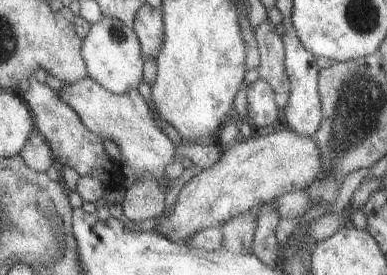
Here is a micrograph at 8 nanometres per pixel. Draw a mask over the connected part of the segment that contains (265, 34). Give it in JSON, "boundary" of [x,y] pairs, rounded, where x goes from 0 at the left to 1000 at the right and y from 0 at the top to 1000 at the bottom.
{"boundary":[[[687,69],[654,105],[669,196],[661,258],[667,284],[700,320],[716,393],[731,396],[747,345],[747,298],[731,244],[734,171],[705,95]]]}

